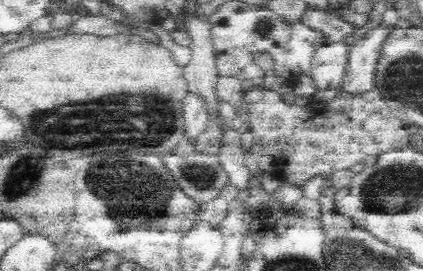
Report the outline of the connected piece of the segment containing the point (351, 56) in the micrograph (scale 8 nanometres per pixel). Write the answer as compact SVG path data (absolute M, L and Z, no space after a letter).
M379 25L365 33L363 39L349 45L348 62L341 90L349 95L361 95L374 89L375 72L382 45L391 29Z

